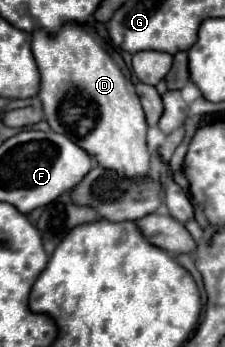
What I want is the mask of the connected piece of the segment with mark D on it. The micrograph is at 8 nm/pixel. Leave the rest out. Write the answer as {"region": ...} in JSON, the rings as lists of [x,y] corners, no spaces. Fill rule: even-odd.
{"region":[[[65,24],[65,28],[61,28],[55,36],[51,38],[43,30],[33,32],[33,56],[41,72],[39,98],[43,104],[45,120],[49,122],[51,130],[67,134],[77,146],[81,146],[91,156],[91,160],[97,166],[109,168],[111,172],[117,172],[121,178],[145,178],[149,174],[151,158],[145,144],[147,122],[123,58],[117,54],[113,46],[101,42],[89,28],[81,24]]]}

